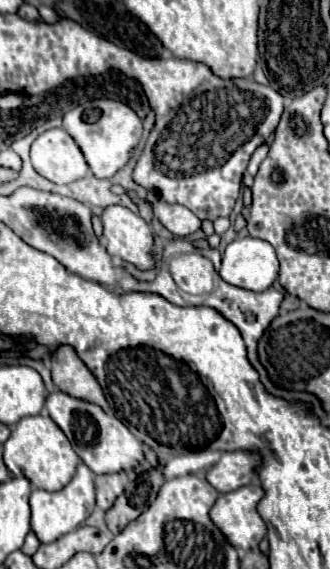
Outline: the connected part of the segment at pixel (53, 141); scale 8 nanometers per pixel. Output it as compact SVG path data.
M49 129L31 145L35 171L57 185L65 185L89 175L89 165L75 139L65 129Z

